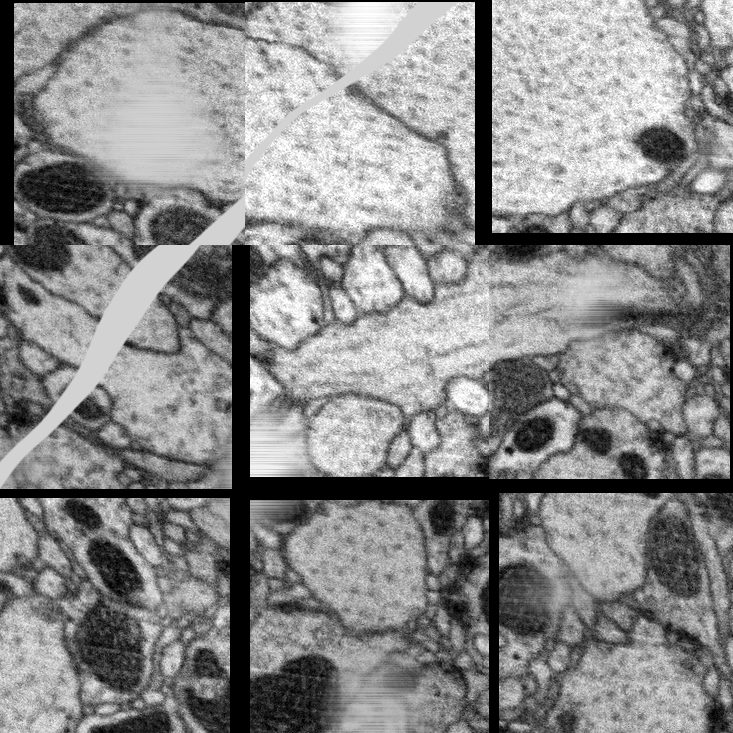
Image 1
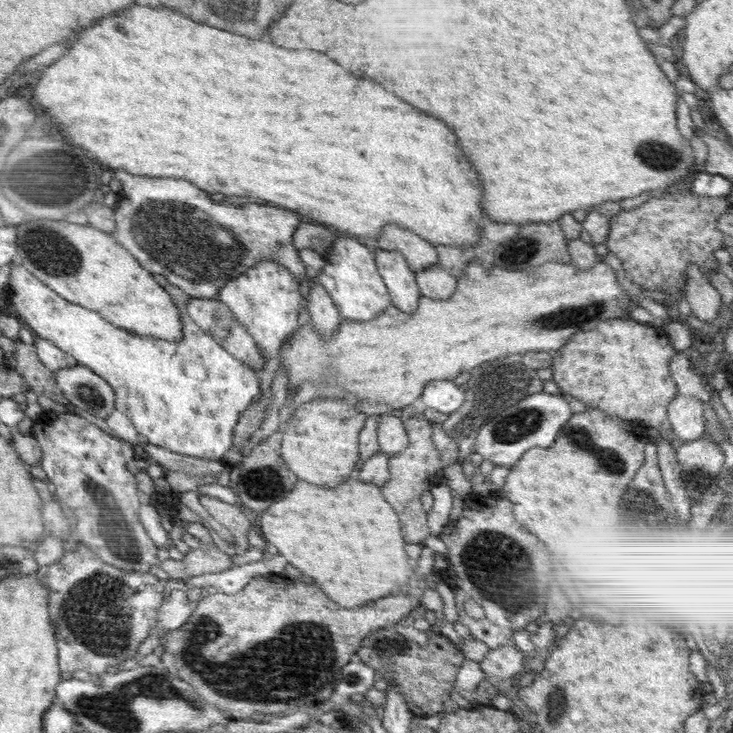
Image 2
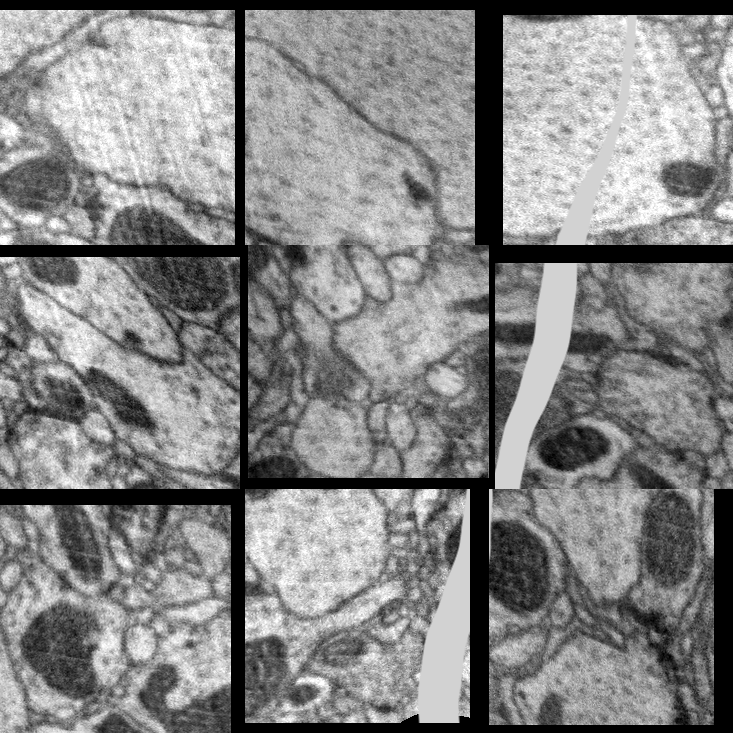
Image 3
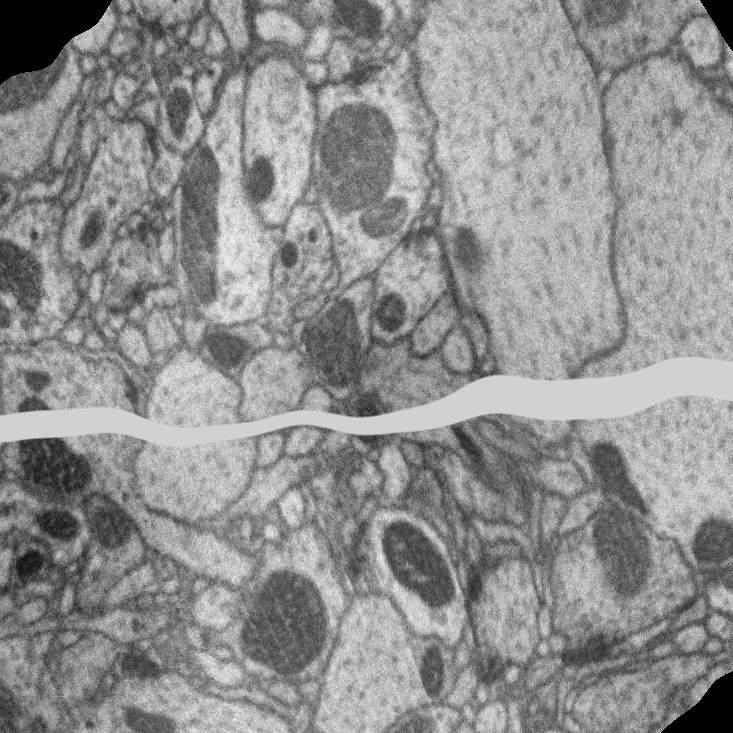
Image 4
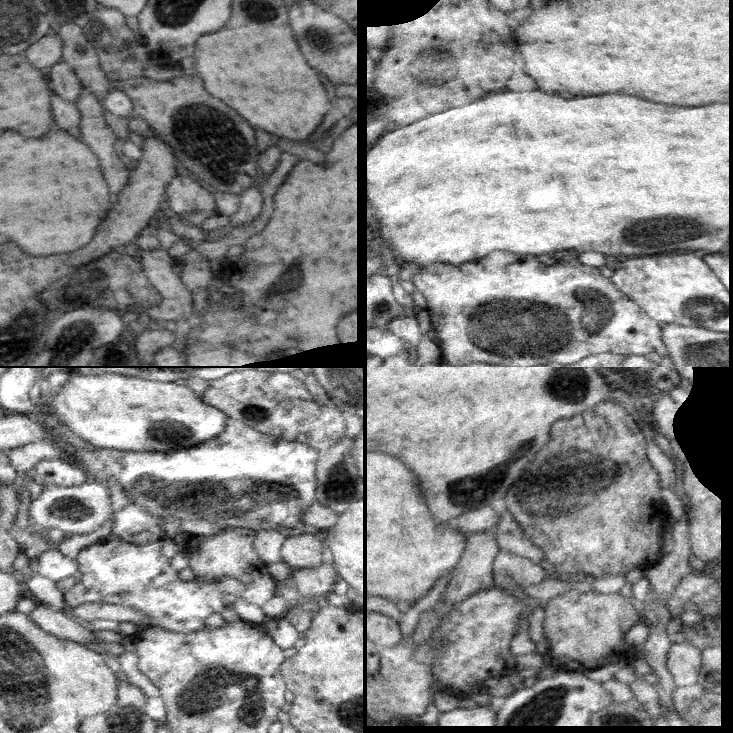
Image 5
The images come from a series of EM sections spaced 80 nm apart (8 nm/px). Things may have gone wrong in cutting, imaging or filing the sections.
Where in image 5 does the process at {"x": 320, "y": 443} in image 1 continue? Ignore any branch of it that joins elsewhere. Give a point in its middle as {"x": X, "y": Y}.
{"x": 13, "y": 96}

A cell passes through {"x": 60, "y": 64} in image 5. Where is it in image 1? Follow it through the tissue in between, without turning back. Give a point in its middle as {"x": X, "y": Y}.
{"x": 422, "y": 430}

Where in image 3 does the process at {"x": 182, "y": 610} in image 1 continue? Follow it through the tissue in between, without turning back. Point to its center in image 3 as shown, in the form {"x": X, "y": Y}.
{"x": 178, "y": 587}

